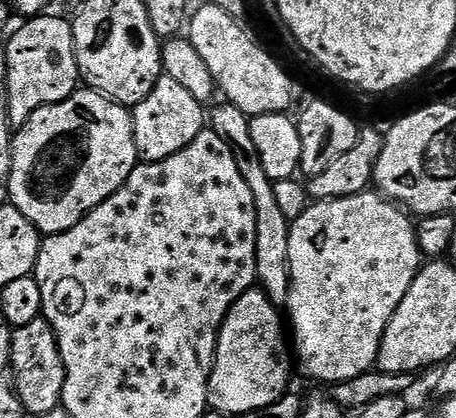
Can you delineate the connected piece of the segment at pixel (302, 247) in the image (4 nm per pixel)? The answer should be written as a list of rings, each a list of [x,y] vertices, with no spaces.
[[[368,189],[353,197],[341,197],[340,199],[325,199],[315,201],[308,206],[301,217],[297,217],[291,223],[291,232],[289,233],[289,255],[288,255],[288,284],[287,297],[285,300],[285,319],[289,324],[289,335],[295,338],[295,355],[299,358],[301,366],[307,370],[307,375],[311,379],[316,379],[319,383],[344,383],[358,375],[364,375],[366,371],[372,370],[376,366],[379,358],[379,346],[381,337],[397,309],[401,305],[401,297],[409,293],[409,285],[413,285],[413,277],[419,271],[421,266],[421,256],[419,246],[415,237],[415,223],[412,216],[408,214],[402,206],[392,203],[389,199]]]

